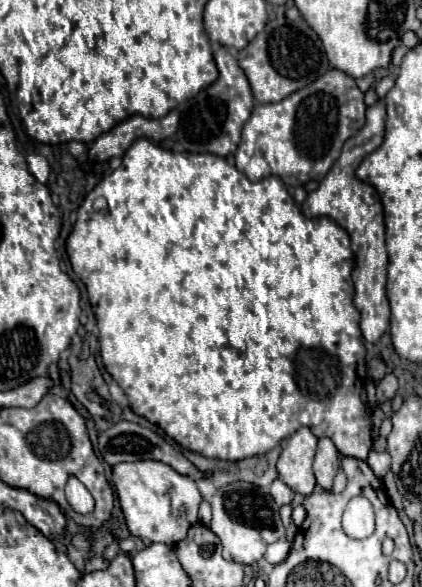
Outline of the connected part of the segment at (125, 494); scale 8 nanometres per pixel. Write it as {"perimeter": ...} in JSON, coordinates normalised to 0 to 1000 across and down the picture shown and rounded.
{"perimeter":[[[372,784],[291,787],[268,794],[268,825],[277,831],[282,859],[296,876],[296,889],[315,913],[353,923],[419,927],[443,913],[448,896],[467,889],[467,865],[476,859],[476,838],[467,821],[448,811],[415,804],[405,794]]]}

